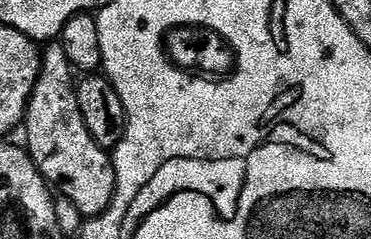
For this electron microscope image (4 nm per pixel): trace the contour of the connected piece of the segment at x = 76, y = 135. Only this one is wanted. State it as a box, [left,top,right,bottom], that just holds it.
[24,43,115,219]

